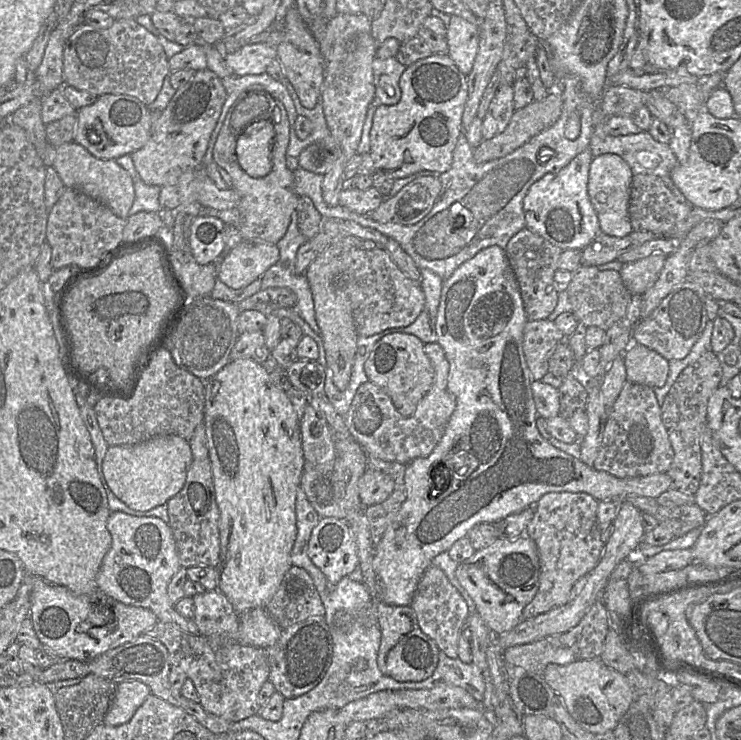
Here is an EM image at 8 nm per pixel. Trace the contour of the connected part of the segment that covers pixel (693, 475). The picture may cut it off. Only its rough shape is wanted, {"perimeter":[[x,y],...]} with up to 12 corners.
{"perimeter":[[707,351],[677,377],[661,405],[674,451],[673,487],[695,495],[701,434],[722,368]]}

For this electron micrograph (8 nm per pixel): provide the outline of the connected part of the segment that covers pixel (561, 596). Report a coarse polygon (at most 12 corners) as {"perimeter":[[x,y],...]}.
{"perimeter":[[551,492],[525,536],[537,547],[534,618],[565,605],[605,543],[599,501]]}

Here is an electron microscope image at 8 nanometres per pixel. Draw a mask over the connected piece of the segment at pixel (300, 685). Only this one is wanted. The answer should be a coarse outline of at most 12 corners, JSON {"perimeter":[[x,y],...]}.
{"perimeter":[[324,616],[282,629],[266,648],[285,699],[316,687],[333,657]]}

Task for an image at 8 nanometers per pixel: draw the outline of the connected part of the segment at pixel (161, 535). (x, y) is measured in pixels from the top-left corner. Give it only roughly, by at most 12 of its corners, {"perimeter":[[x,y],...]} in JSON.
{"perimeter":[[111,511],[97,589],[199,635],[168,584],[181,568],[170,526]]}

